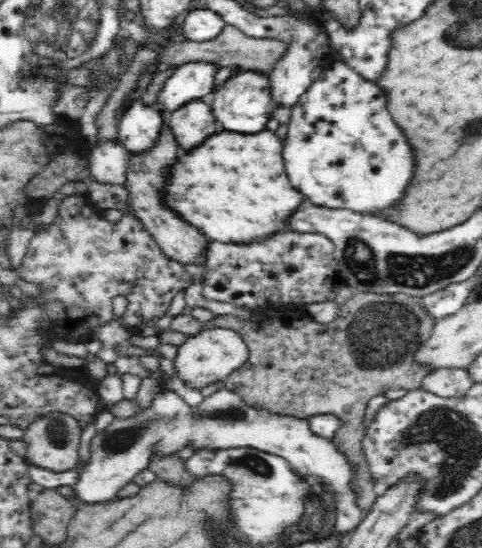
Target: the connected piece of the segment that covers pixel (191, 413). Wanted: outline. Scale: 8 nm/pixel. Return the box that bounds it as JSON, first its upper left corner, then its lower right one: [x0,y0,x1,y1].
[69,389,364,531]

